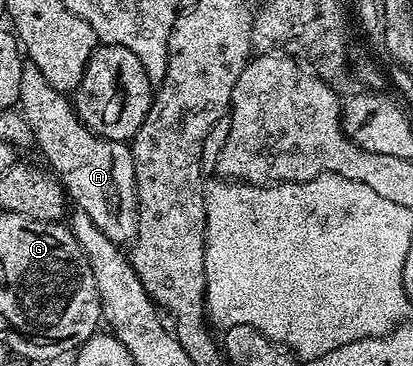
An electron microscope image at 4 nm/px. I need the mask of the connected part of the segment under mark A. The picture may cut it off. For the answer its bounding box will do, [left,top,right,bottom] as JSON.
[19,59,137,246]

